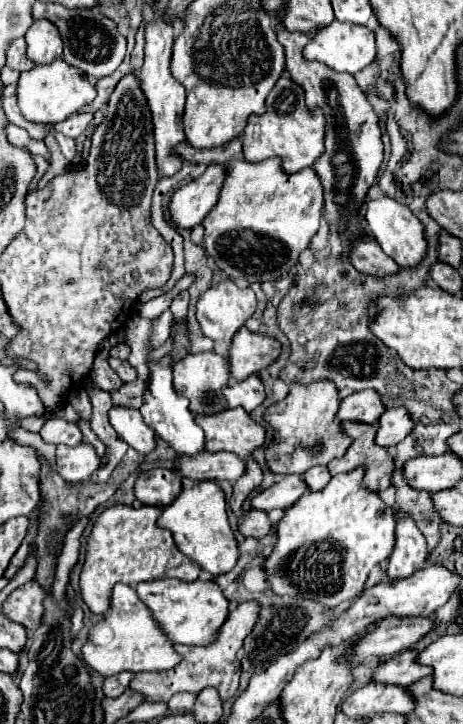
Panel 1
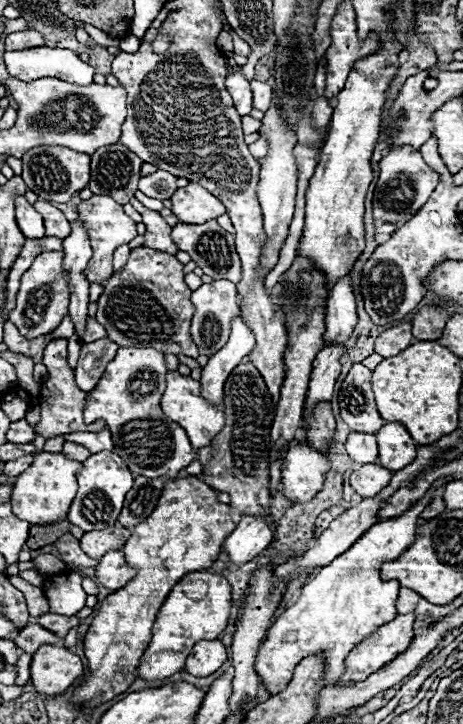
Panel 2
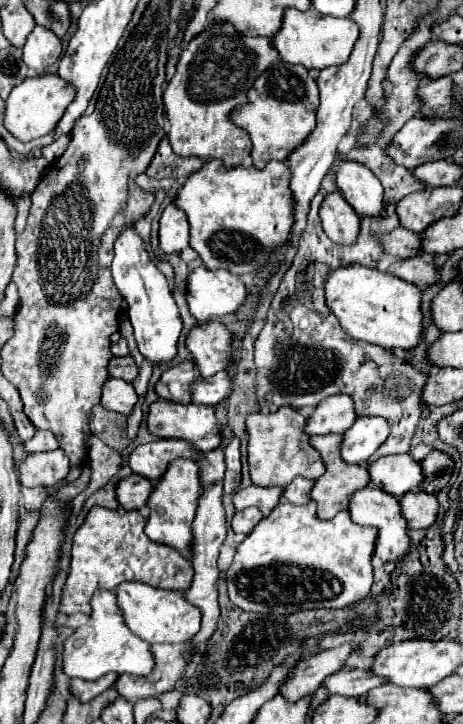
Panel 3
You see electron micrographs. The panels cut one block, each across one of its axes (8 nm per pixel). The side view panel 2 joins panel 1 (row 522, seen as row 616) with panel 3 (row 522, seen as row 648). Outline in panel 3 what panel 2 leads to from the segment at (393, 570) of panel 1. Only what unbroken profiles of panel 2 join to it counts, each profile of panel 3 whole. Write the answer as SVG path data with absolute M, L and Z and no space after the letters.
M374 486L356 490L356 492L350 494L350 498L348 498L348 514L350 514L350 520L352 520L354 524L374 526L374 528L378 530L374 554L378 554L384 562L388 562L388 560L398 560L398 558L402 558L402 556L408 554L410 540L408 540L406 520L402 518L398 500L396 500L392 494L386 494L382 488L374 488Z

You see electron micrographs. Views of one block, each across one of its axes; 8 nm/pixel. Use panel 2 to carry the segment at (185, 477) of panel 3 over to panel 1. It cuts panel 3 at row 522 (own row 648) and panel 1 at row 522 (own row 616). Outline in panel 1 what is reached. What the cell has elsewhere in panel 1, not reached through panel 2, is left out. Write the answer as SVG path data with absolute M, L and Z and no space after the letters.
M212 480L200 482L192 488L182 488L178 498L164 508L162 516L158 518L158 526L170 530L178 550L212 576L232 570L238 560L238 542L228 524L226 498L222 488Z

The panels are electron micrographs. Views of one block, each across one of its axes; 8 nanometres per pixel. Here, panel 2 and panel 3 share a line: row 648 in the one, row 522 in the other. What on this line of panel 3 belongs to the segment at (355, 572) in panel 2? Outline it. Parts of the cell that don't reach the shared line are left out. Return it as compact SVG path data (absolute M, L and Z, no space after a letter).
M312 500L302 506L282 502L238 544L232 566L224 574L228 596L242 610L260 614L294 614L312 608L346 608L370 592L370 558L374 552L374 542L376 530L354 524L348 512L338 512L332 520L318 520L316 504Z

